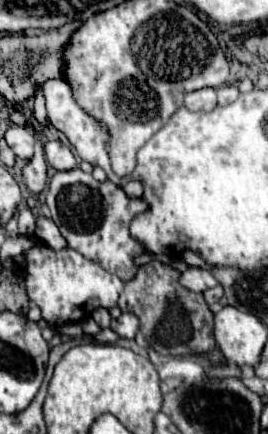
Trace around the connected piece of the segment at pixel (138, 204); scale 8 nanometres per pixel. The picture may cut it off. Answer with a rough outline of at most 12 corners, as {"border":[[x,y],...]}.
{"border":[[56,172],[50,218],[72,250],[124,282],[146,248],[130,224],[148,210],[110,180]]}

